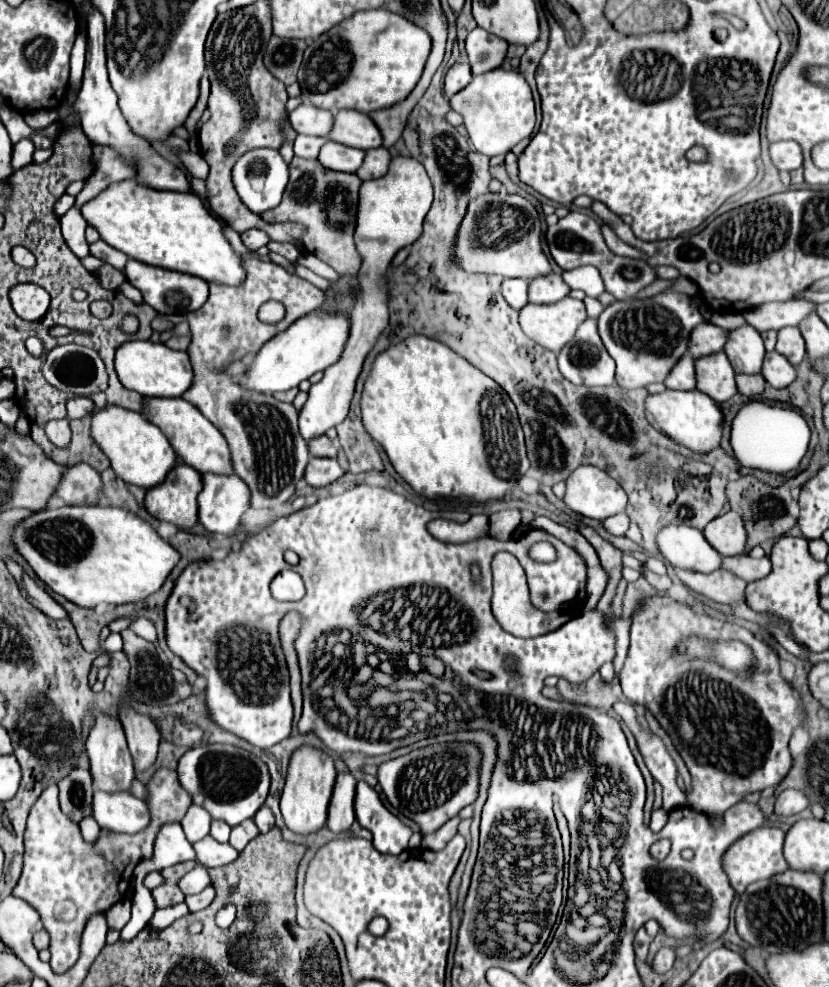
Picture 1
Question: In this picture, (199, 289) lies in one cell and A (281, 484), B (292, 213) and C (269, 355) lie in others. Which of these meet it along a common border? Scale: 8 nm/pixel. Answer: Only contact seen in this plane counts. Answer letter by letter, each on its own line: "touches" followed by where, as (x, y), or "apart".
A: touches (203, 304)
B: apart
C: apart

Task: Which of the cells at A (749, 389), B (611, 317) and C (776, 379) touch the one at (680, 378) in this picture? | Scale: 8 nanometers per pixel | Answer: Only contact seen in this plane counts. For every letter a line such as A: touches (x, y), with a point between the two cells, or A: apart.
A: apart
B: touches (674, 367)
C: apart

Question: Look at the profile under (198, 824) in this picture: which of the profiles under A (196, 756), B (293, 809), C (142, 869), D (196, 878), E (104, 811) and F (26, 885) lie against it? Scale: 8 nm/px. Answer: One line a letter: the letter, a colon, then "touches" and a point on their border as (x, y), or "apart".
A: touches (203, 808)
B: apart
C: touches (184, 833)
D: apart
E: apart
F: touches (185, 813)

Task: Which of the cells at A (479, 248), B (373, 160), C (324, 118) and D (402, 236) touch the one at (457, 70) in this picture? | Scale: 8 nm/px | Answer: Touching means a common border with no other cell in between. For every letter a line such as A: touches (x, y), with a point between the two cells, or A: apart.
A: apart
B: apart
C: apart
D: apart

